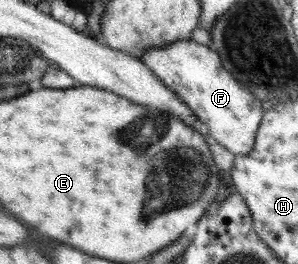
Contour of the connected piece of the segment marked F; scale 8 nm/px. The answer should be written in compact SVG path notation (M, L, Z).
M193 39L177 40L163 48L149 48L140 60L183 100L183 105L197 121L207 125L209 136L215 143L235 156L251 153L264 116L264 100L252 95L223 68L221 58L214 49Z

